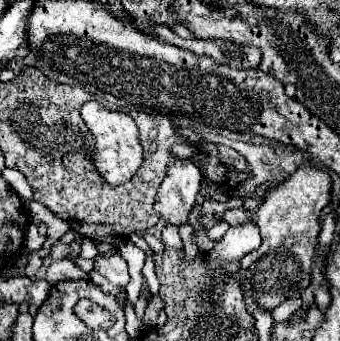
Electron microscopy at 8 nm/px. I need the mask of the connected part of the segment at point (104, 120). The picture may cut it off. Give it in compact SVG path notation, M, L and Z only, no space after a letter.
M98 101L84 103L82 109L80 109L80 115L82 115L90 135L94 137L94 151L92 151L90 161L94 163L96 171L110 185L126 183L138 171L138 167L142 165L142 147L138 143L138 127L136 127L134 119L130 115L126 115L126 113L108 111Z

